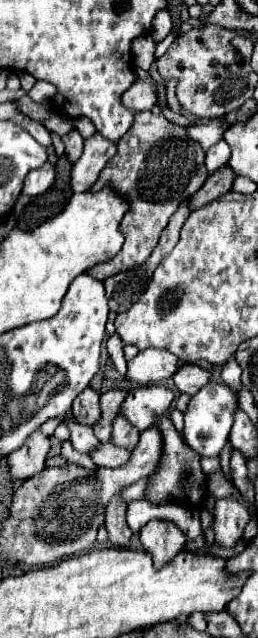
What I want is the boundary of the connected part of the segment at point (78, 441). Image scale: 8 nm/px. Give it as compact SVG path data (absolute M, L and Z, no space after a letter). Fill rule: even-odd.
M65 419L65 423L71 429L71 445L79 451L79 453L91 453L97 449L99 439L95 437L91 427L81 427L79 423L75 423L75 419Z

